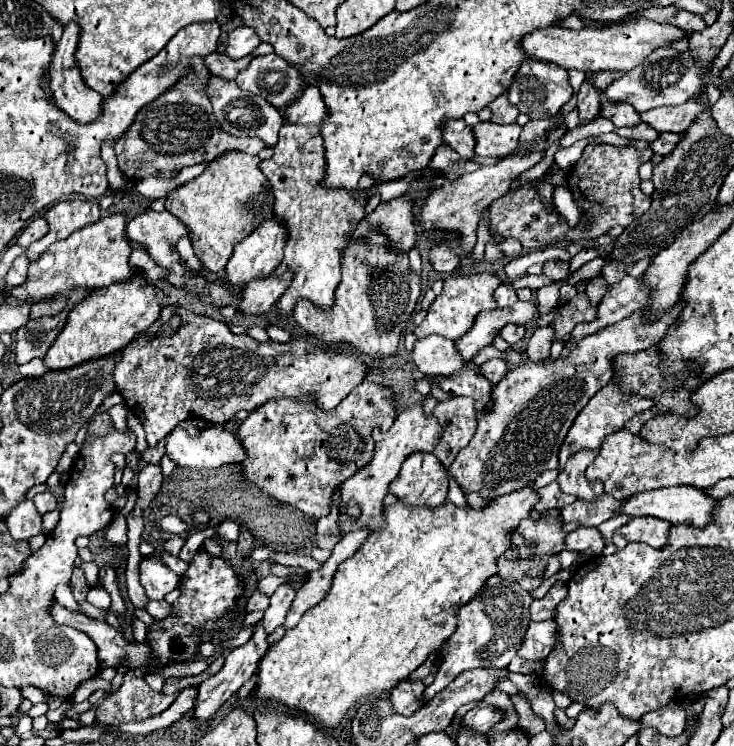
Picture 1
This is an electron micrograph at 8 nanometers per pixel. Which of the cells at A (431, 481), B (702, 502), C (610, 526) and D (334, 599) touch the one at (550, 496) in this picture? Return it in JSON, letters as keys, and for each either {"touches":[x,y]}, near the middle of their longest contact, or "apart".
{"A":"apart","B":"apart","C":"apart","D":{"touches":[538,499]}}

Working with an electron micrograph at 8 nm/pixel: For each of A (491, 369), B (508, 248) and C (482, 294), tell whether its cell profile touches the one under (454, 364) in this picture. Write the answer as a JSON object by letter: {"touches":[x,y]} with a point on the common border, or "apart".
{"A":"apart","B":"apart","C":{"touches":[438,335]}}

